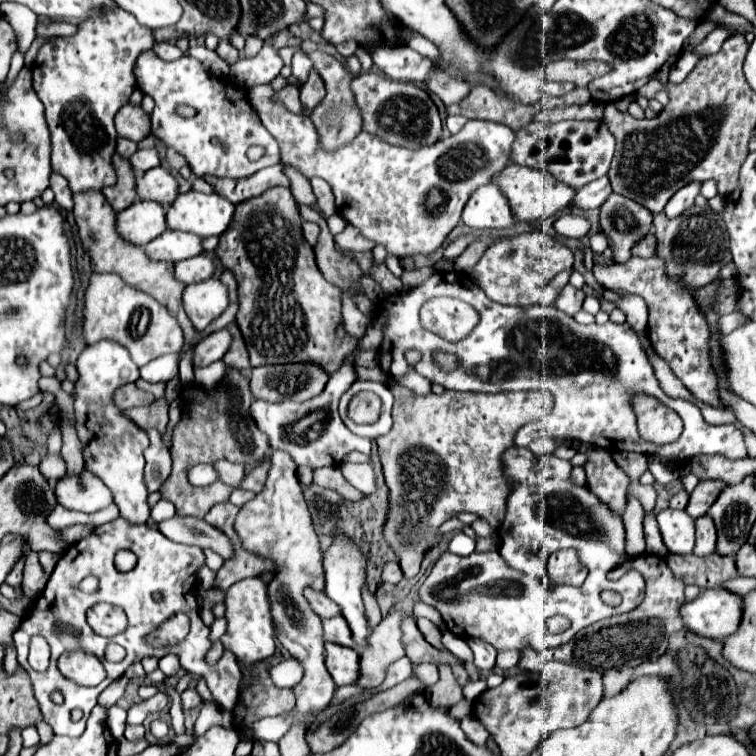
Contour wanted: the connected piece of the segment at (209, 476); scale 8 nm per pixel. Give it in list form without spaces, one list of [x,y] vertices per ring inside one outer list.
[[[193,465],[189,467],[189,483],[191,485],[197,485],[197,487],[205,487],[205,485],[211,485],[213,481],[217,481],[217,473],[213,469],[213,465]]]

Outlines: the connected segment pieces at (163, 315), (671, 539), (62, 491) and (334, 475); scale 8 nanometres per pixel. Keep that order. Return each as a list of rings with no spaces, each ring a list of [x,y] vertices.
[[[95,273],[89,279],[83,307],[83,337],[87,345],[93,345],[101,339],[117,341],[129,351],[139,367],[147,365],[159,355],[179,353],[183,347],[183,331],[179,323],[169,315],[169,311],[147,293],[123,283],[121,277],[113,273]]]
[[[665,509],[657,515],[657,523],[669,553],[687,555],[693,551],[695,527],[693,527],[693,519],[685,511]]]
[[[83,469],[79,477],[63,477],[57,487],[57,503],[71,511],[95,513],[113,503],[111,491],[93,473]]]
[[[321,467],[321,469],[315,469],[315,471],[313,471],[313,483],[321,485],[321,487],[325,487],[325,489],[333,489],[333,491],[337,491],[343,499],[349,499],[349,501],[359,501],[359,499],[363,497],[353,485],[349,485],[349,483],[343,479],[339,467]]]

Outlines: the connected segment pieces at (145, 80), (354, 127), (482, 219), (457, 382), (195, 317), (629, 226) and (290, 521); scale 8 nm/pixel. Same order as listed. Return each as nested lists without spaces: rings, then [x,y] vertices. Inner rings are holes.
[[[145,51],[137,59],[135,77],[139,87],[155,99],[155,109],[151,113],[153,137],[183,155],[197,177],[213,175],[241,179],[257,173],[263,167],[279,163],[279,145],[273,135],[261,125],[261,121],[253,117],[247,93],[227,85],[225,79],[211,75],[197,59],[181,57],[177,61],[167,63],[159,59],[153,51]],[[179,103],[195,107],[197,115],[191,119],[177,115],[175,107]],[[211,135],[219,137],[223,141],[223,147],[213,145]],[[253,145],[261,145],[265,149],[259,161],[247,159],[247,149]]]
[[[313,51],[313,53],[309,53],[309,57],[313,61],[315,71],[323,77],[325,87],[327,87],[327,95],[313,111],[311,121],[315,123],[315,129],[317,129],[317,135],[321,141],[321,149],[339,149],[341,145],[347,145],[361,133],[361,115],[359,115],[359,109],[355,107],[354,95],[351,91],[353,77],[333,55],[329,55],[325,51]]]
[[[495,185],[475,189],[465,203],[461,219],[471,229],[507,229],[515,223],[507,199]]]
[[[437,271],[433,273],[433,277],[429,277],[423,285],[409,289],[409,291],[401,291],[395,295],[389,295],[383,303],[381,303],[381,313],[387,317],[387,325],[383,327],[383,341],[379,347],[379,367],[383,369],[383,373],[391,375],[391,377],[403,377],[405,371],[413,369],[419,375],[427,377],[431,383],[439,383],[445,389],[455,389],[455,391],[475,391],[475,393],[503,393],[503,391],[535,391],[535,389],[545,389],[553,395],[553,411],[547,415],[547,423],[541,423],[541,429],[523,429],[517,433],[515,437],[515,445],[517,447],[525,447],[531,441],[539,439],[539,437],[561,437],[561,439],[571,439],[571,441],[581,441],[593,447],[601,447],[607,451],[635,451],[635,453],[643,453],[643,455],[659,455],[663,459],[663,463],[671,465],[671,467],[681,467],[685,463],[689,463],[695,455],[721,455],[727,457],[731,461],[735,459],[745,459],[747,457],[747,447],[745,447],[745,437],[743,431],[735,425],[709,425],[705,423],[699,407],[695,407],[689,401],[683,399],[671,399],[663,393],[663,389],[659,387],[659,381],[653,373],[653,367],[643,351],[643,347],[639,345],[637,333],[633,331],[633,327],[629,323],[617,325],[617,323],[605,323],[605,325],[579,325],[573,317],[561,313],[559,309],[549,309],[549,307],[539,307],[539,313],[535,315],[533,309],[523,309],[523,307],[507,307],[501,303],[491,301],[477,285],[473,285],[473,281],[465,275],[465,273],[457,273],[457,271]],[[431,297],[457,297],[463,299],[465,303],[473,305],[477,309],[477,313],[481,315],[479,325],[473,329],[471,335],[467,335],[465,339],[457,341],[457,343],[449,343],[441,337],[437,337],[431,331],[425,331],[421,327],[419,321],[419,309],[421,305],[431,299]],[[407,349],[419,349],[423,353],[421,361],[415,363],[413,367],[409,367],[409,363],[405,361],[405,351]],[[433,351],[441,351],[441,353],[451,353],[459,359],[457,369],[453,371],[443,371],[439,367],[435,367],[435,361],[429,361],[429,355]],[[635,393],[647,393],[657,397],[663,405],[667,405],[669,409],[673,409],[681,419],[683,419],[683,433],[675,443],[669,445],[653,445],[649,441],[643,441],[639,431],[637,431],[637,417],[633,413],[633,395]]]
[[[207,279],[187,285],[181,299],[183,309],[197,331],[203,331],[229,305],[227,287],[219,279]]]
[[[611,193],[609,199],[599,207],[599,225],[609,237],[613,261],[625,263],[631,247],[653,231],[653,215],[635,201]]]
[[[273,451],[273,463],[267,475],[265,489],[245,503],[239,509],[235,519],[235,531],[243,543],[245,551],[267,557],[275,563],[275,575],[267,585],[271,617],[275,623],[277,639],[281,645],[297,659],[303,667],[303,681],[293,687],[295,693],[295,709],[297,715],[309,715],[325,709],[331,703],[335,683],[325,669],[325,651],[323,651],[323,625],[321,617],[313,613],[309,601],[305,601],[303,591],[307,587],[323,593],[325,589],[325,573],[323,573],[323,553],[319,545],[319,537],[311,525],[311,513],[303,499],[301,485],[295,475],[293,459],[283,451]]]

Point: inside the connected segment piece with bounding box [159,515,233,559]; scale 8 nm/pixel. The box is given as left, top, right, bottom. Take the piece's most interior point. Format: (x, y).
(188, 530)

